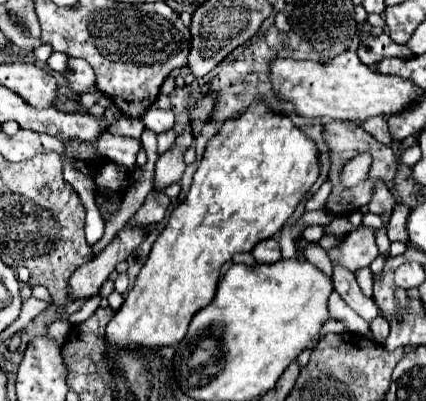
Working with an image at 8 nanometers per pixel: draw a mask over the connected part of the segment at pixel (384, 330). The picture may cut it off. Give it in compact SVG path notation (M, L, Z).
M377 317L371 321L371 331L377 343L385 343L385 339L389 337L389 323L383 317Z

